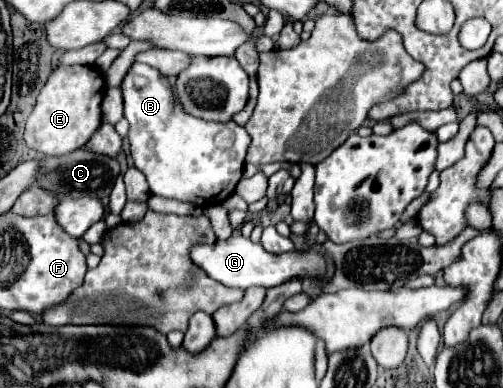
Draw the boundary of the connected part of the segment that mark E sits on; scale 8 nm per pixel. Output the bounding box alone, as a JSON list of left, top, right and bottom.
[25,65,105,155]

